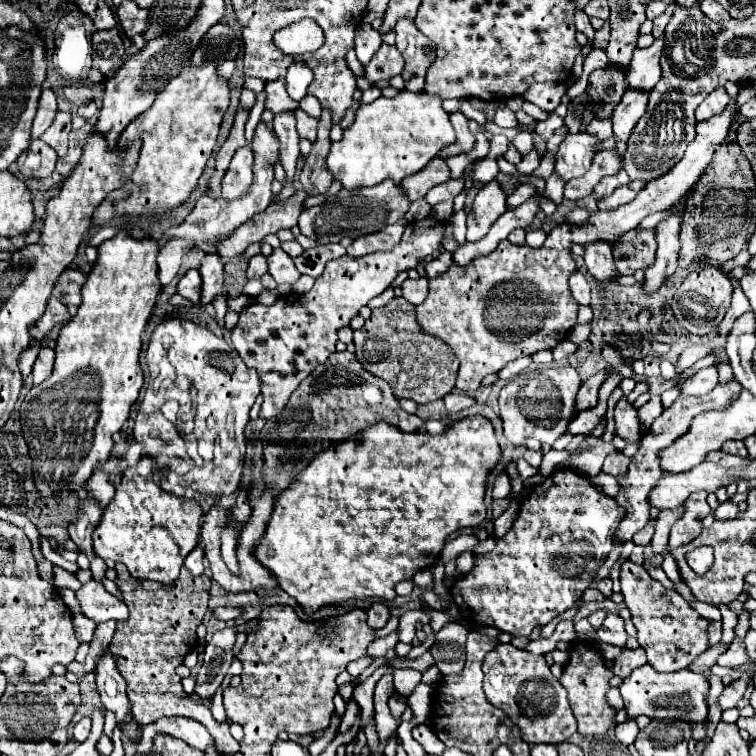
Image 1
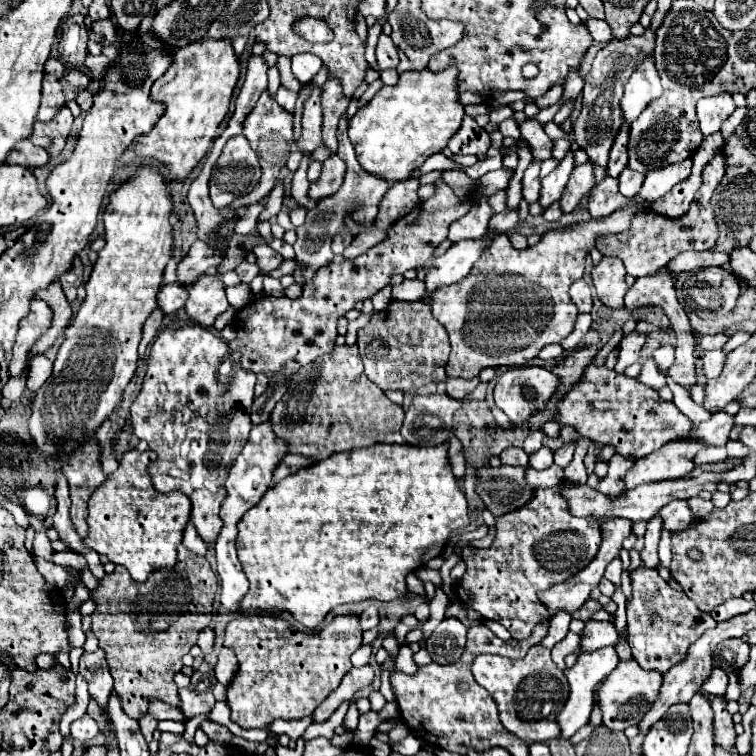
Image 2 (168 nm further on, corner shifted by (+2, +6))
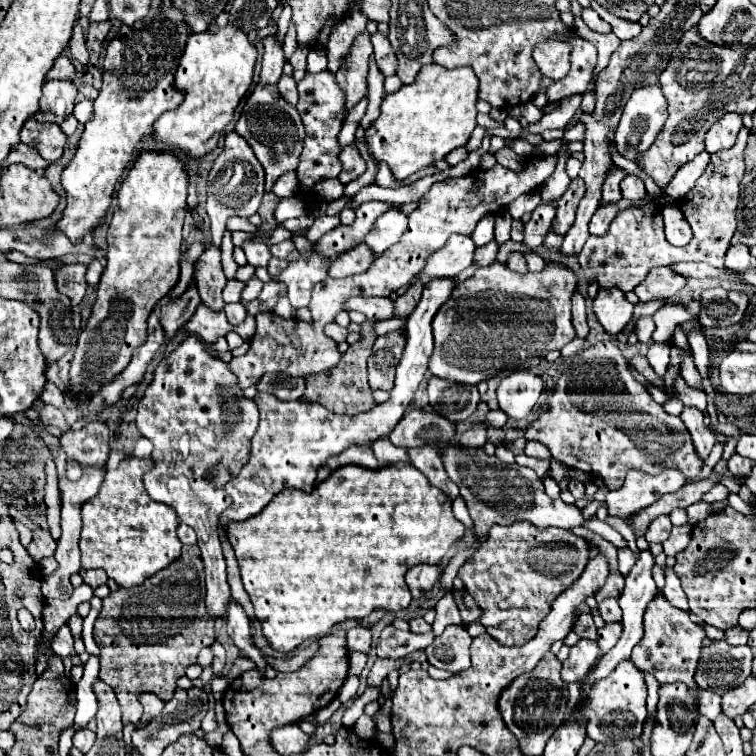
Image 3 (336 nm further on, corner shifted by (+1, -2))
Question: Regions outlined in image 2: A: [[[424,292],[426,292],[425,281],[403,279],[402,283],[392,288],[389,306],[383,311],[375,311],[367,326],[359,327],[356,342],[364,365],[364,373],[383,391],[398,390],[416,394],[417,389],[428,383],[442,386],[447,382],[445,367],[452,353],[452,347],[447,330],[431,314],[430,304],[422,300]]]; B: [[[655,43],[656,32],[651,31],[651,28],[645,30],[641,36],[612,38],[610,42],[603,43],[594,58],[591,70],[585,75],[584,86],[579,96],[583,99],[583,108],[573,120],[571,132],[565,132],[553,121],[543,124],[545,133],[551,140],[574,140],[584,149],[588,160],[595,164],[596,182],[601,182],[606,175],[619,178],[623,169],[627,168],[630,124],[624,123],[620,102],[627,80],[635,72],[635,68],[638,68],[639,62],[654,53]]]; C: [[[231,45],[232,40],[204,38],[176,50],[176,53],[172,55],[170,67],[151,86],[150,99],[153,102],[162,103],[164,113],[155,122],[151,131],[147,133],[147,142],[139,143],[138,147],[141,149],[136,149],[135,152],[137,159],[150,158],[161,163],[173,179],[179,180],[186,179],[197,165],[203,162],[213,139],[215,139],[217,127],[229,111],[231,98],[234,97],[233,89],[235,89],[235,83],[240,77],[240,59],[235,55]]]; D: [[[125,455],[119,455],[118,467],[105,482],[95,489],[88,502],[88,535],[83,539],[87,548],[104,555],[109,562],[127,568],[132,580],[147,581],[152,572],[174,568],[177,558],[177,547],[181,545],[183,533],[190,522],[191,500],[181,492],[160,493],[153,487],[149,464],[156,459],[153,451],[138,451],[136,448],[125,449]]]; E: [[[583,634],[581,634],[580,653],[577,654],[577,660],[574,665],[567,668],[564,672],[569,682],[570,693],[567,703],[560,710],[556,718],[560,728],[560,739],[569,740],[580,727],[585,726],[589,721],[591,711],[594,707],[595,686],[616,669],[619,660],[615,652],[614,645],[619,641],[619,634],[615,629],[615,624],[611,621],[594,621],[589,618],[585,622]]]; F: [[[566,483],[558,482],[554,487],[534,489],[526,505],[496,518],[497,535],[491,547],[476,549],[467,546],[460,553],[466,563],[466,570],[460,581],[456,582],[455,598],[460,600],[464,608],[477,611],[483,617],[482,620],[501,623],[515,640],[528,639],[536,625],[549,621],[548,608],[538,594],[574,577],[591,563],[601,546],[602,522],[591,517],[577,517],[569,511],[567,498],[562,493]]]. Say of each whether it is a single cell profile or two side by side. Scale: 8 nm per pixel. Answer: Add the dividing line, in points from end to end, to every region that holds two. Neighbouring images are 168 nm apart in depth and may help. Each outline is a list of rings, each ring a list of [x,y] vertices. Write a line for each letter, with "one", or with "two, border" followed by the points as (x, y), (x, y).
A: two, border (391, 300), (406, 300), (421, 300)
B: two, border (623, 122), (619, 126), (608, 152), (605, 167), (606, 174)
C: one
D: one
E: two, border (613, 646), (607, 645), (594, 650), (580, 652)
F: one

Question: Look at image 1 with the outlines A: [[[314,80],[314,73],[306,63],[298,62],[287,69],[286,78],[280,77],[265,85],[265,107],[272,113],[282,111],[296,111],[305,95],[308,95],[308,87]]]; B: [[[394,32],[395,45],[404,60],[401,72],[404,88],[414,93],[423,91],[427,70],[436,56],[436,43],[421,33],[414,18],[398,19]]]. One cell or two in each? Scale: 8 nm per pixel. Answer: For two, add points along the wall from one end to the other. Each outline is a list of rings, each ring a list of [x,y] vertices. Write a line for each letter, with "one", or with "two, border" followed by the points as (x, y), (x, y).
A: two, border (286, 78), (286, 91), (297, 102)
B: one

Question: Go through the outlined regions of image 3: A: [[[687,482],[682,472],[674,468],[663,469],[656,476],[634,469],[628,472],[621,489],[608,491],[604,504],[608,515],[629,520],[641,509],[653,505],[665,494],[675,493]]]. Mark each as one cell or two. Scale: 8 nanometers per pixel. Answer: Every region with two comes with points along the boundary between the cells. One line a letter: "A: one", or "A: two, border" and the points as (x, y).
A: one

